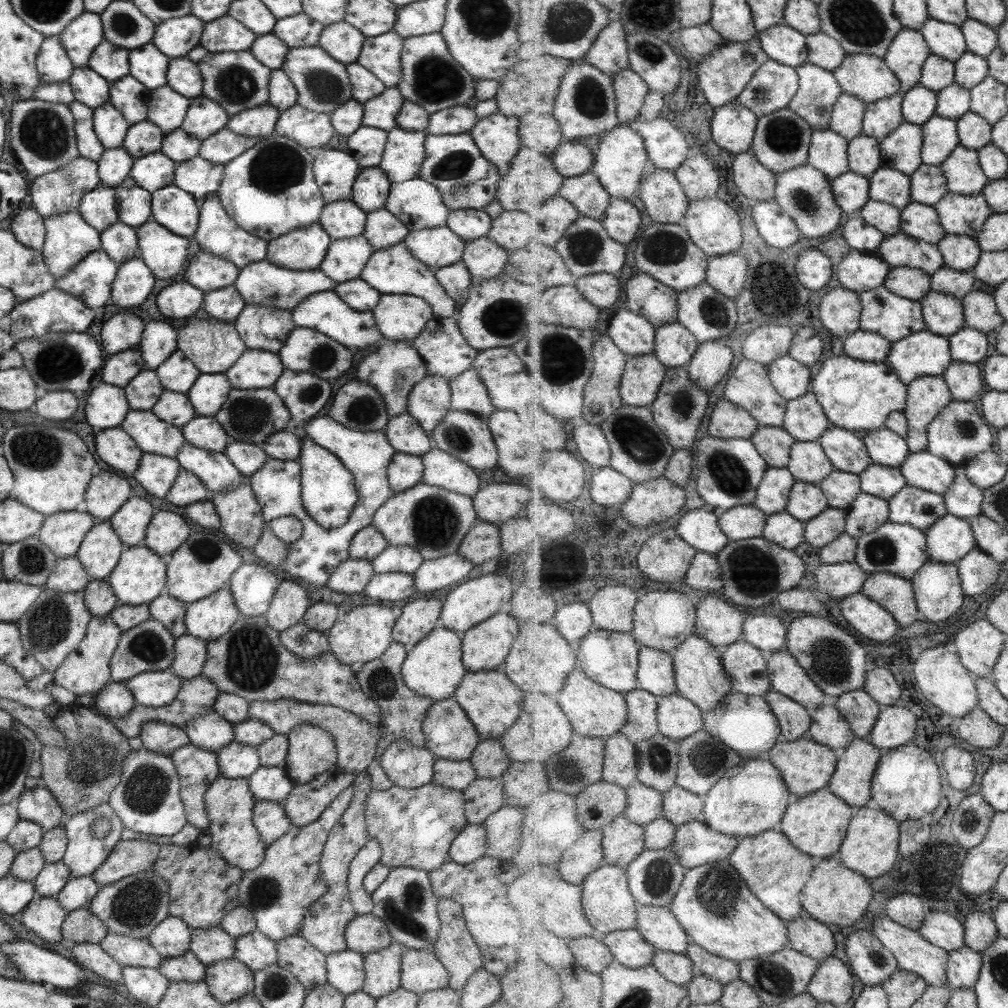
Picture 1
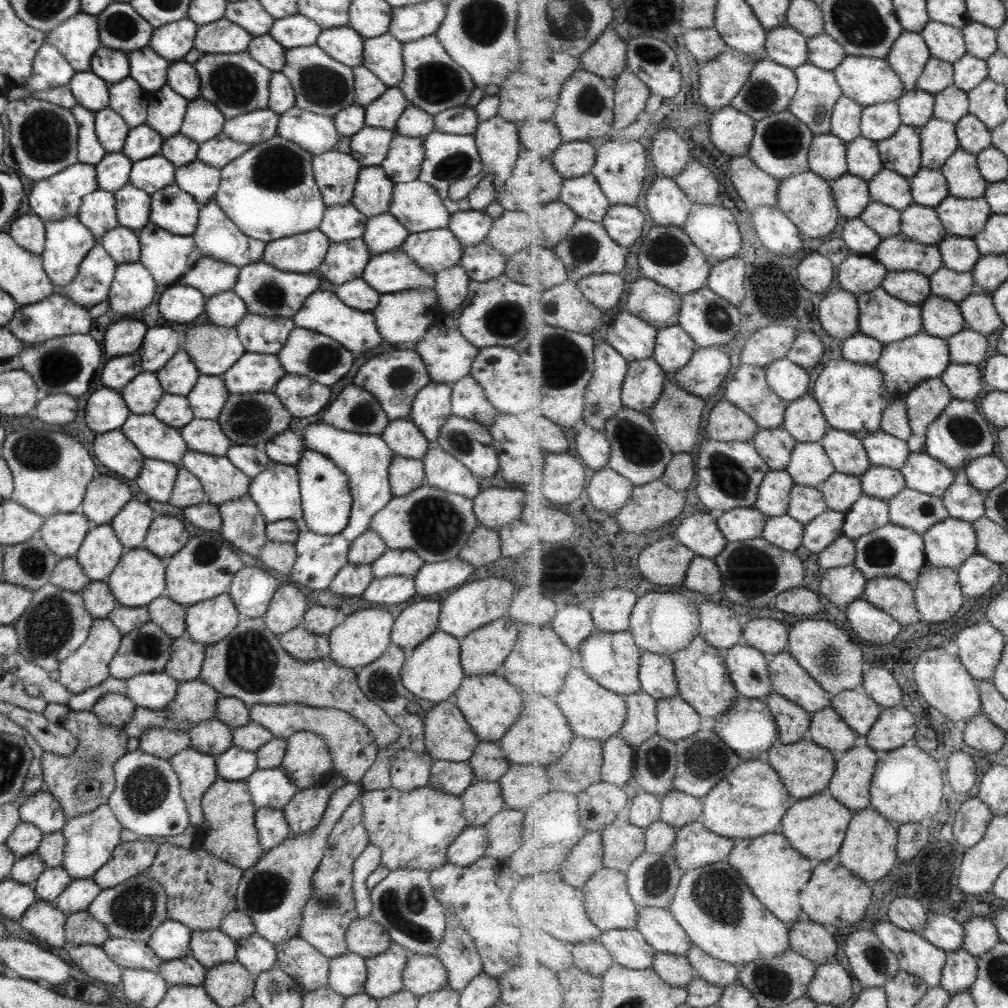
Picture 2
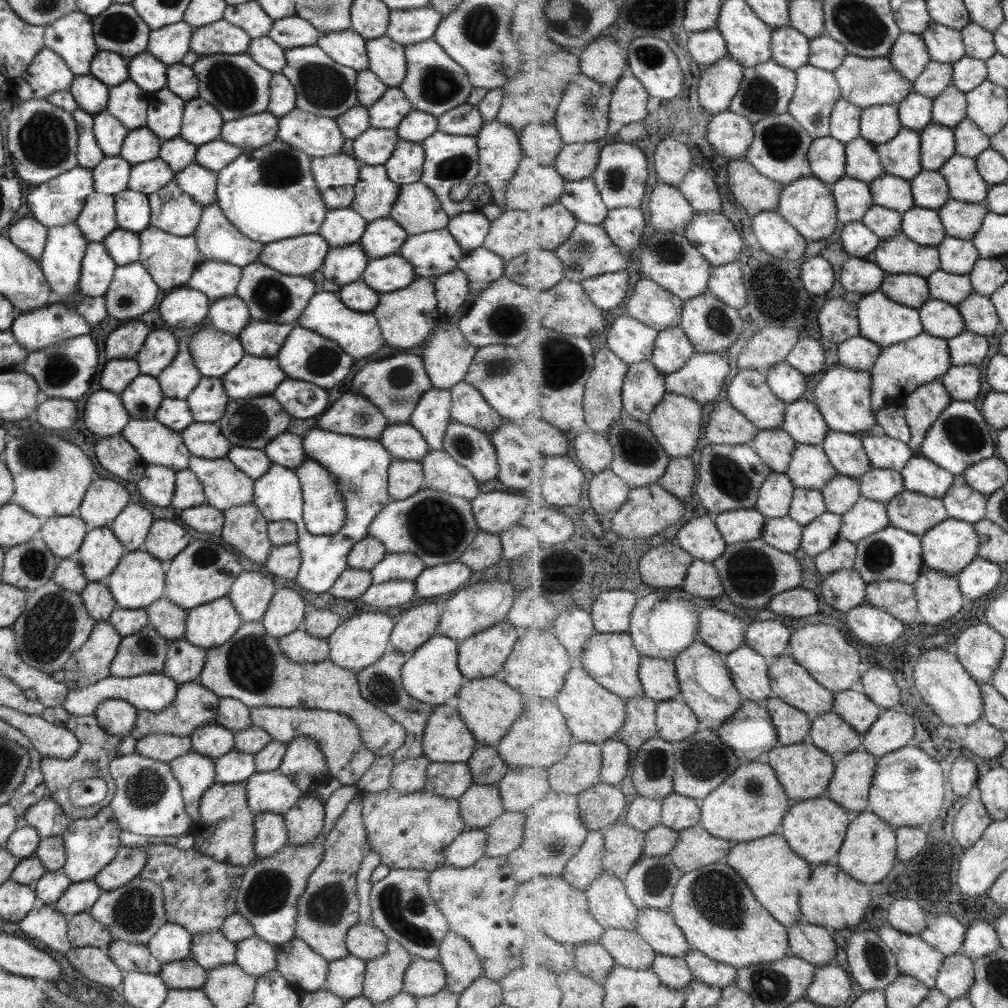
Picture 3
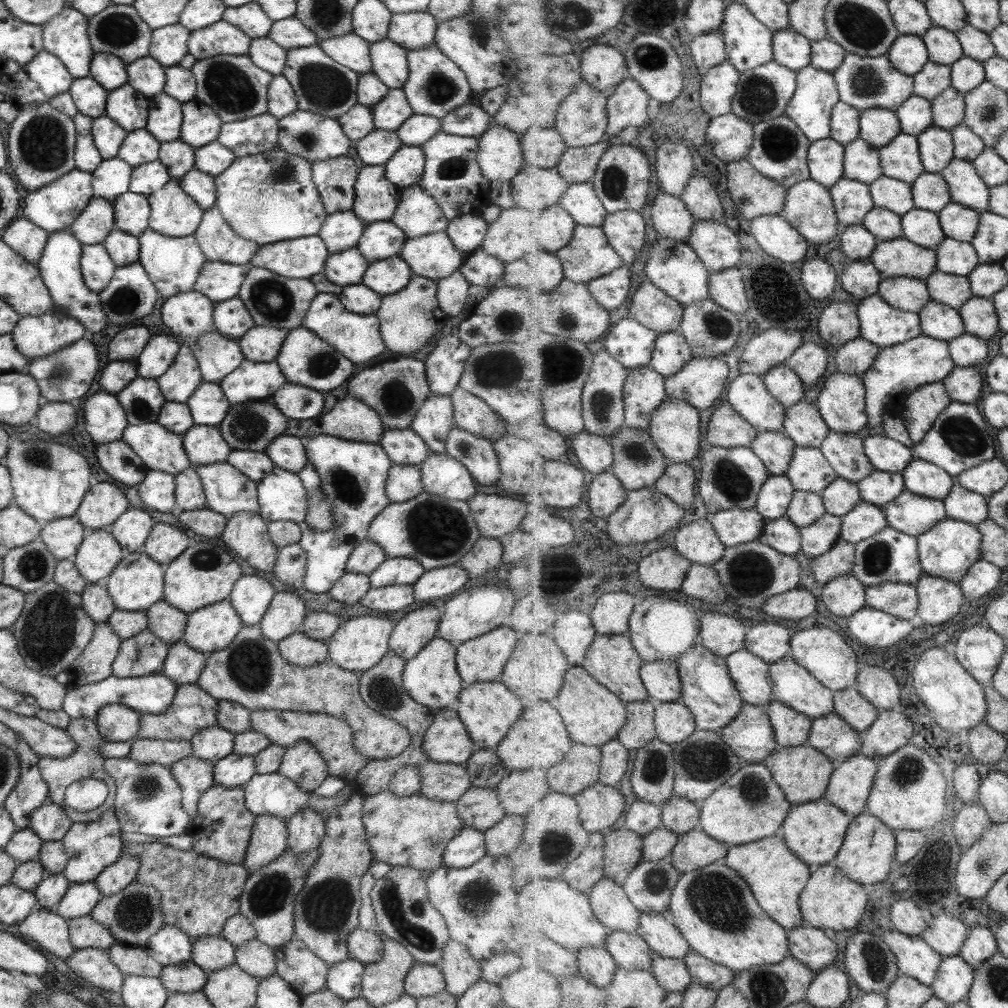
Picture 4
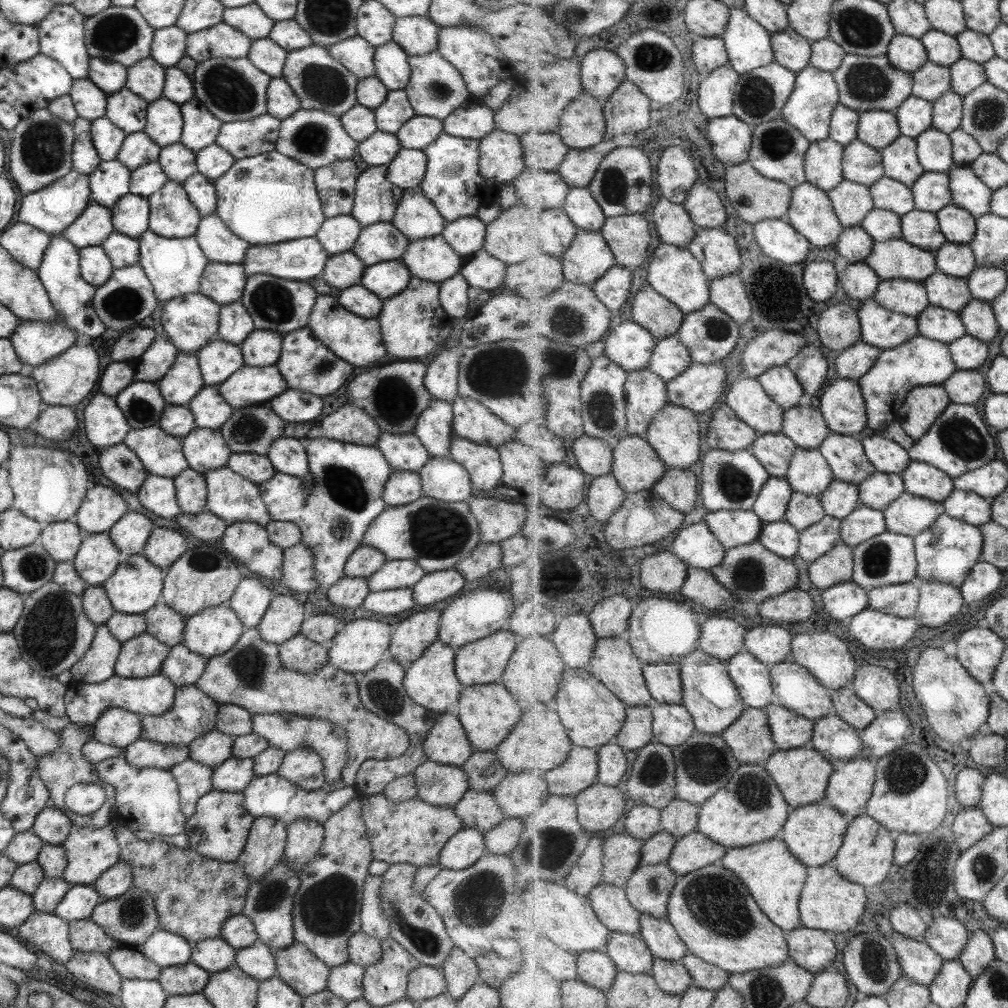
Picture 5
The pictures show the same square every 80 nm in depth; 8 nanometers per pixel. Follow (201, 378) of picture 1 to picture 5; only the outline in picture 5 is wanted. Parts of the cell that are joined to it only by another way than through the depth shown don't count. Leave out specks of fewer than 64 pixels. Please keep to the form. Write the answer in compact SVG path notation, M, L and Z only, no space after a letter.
M204 386L191 400L187 407L197 428L217 430L230 417L233 409L218 393L217 386Z

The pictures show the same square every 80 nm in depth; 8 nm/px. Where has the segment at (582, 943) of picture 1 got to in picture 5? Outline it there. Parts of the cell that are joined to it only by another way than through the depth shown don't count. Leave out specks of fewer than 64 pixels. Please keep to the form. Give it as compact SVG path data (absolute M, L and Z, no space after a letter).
M589 950L581 952L578 956L579 979L589 986L608 992L616 981L618 973L616 962L613 962L607 952Z

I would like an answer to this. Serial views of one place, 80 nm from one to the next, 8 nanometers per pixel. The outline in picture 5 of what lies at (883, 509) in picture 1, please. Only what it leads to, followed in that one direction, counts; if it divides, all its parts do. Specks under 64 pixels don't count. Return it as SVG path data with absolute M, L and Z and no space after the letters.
M860 505L842 521L842 542L855 548L886 531L884 511Z

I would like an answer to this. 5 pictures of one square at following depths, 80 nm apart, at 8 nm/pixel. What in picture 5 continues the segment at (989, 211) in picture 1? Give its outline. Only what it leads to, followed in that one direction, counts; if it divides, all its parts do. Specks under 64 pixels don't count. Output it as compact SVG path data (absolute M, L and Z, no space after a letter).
M953 203L941 209L936 215L940 218L943 234L949 241L970 243L975 238L977 218L968 210Z

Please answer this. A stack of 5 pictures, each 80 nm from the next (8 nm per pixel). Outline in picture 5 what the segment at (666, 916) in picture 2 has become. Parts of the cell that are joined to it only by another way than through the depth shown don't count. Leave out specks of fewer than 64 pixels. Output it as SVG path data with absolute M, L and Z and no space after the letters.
M642 913L640 921L639 936L648 943L655 957L682 961L690 952L674 924L667 918L655 918L650 914Z

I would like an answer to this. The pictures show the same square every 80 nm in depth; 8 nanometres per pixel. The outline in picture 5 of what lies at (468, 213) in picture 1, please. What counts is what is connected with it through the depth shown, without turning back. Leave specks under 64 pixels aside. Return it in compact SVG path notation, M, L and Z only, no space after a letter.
M475 216L445 223L440 235L457 256L473 256L482 248L486 226Z

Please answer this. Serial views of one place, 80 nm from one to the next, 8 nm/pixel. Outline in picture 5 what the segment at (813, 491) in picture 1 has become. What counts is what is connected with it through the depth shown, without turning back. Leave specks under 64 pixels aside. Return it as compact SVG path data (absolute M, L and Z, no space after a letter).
M794 492L783 521L789 522L801 532L809 529L809 526L817 525L825 515L826 512L819 496Z

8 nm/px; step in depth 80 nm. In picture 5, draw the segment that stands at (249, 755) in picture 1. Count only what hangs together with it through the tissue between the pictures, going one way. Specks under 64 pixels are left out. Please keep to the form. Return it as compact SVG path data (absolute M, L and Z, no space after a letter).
M229 757L212 769L212 790L221 792L242 792L254 778L252 759Z

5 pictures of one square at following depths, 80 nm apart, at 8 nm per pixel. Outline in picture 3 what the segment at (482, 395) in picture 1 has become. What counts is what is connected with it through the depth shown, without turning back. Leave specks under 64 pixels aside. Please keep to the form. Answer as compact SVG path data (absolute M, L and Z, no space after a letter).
M461 380L448 391L450 415L455 422L470 426L488 436L502 425L504 420L483 400L477 390L466 382Z

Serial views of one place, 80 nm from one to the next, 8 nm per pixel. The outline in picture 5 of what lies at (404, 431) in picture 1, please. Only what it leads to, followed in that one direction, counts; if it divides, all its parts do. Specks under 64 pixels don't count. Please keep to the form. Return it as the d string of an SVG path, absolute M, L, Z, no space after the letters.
M412 432L409 434L381 433L374 447L381 452L392 471L408 470L417 473L430 459L429 453Z

